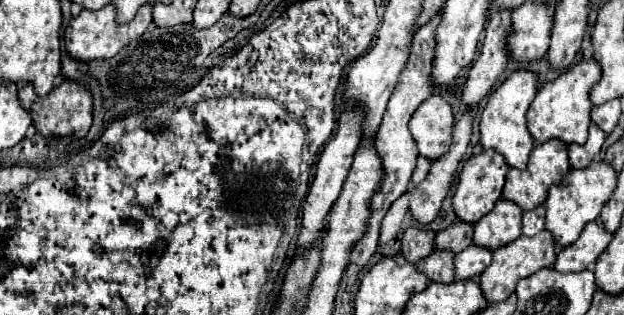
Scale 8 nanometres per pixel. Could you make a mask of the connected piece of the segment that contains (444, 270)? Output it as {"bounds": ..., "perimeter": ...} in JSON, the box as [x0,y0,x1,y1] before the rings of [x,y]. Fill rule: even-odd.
{"bounds":[415,249,455,283],"perimeter":[[[433,249],[431,255],[427,255],[425,259],[419,259],[415,265],[431,281],[451,283],[451,281],[455,281],[455,263],[453,263],[453,257],[455,257],[455,253],[451,253],[451,251]]]}

